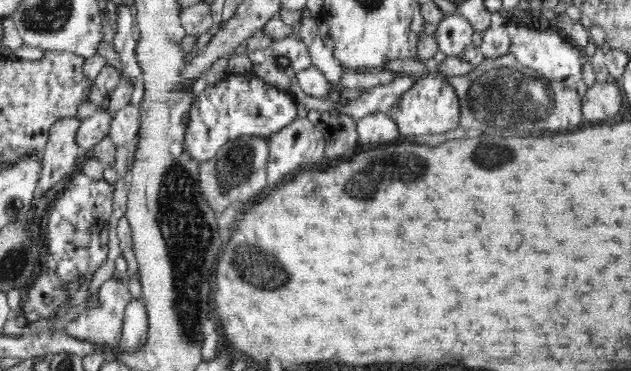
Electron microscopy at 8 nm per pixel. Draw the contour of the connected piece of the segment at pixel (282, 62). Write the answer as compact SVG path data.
M296 31L284 39L275 39L260 51L263 59L272 62L284 75L295 77L298 71L312 66L308 46Z

